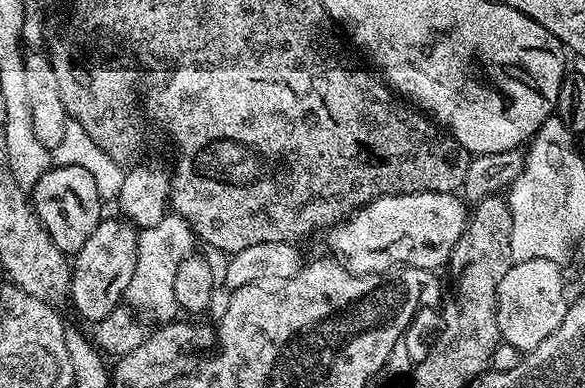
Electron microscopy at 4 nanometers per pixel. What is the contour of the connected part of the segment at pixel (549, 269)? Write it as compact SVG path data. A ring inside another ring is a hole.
M533 257L523 261L515 261L510 266L508 275L500 279L500 287L496 291L496 323L498 336L503 342L516 347L525 355L531 353L560 323L564 323L564 315L568 308L566 285L562 282L559 262Z

